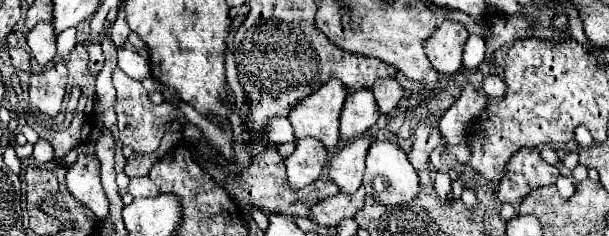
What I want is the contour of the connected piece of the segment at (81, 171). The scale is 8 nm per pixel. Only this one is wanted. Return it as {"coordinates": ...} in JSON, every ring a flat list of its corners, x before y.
{"coordinates":[[80,153,66,173,68,191,96,213,98,219,108,217,108,199,100,185,100,163,92,155]]}

